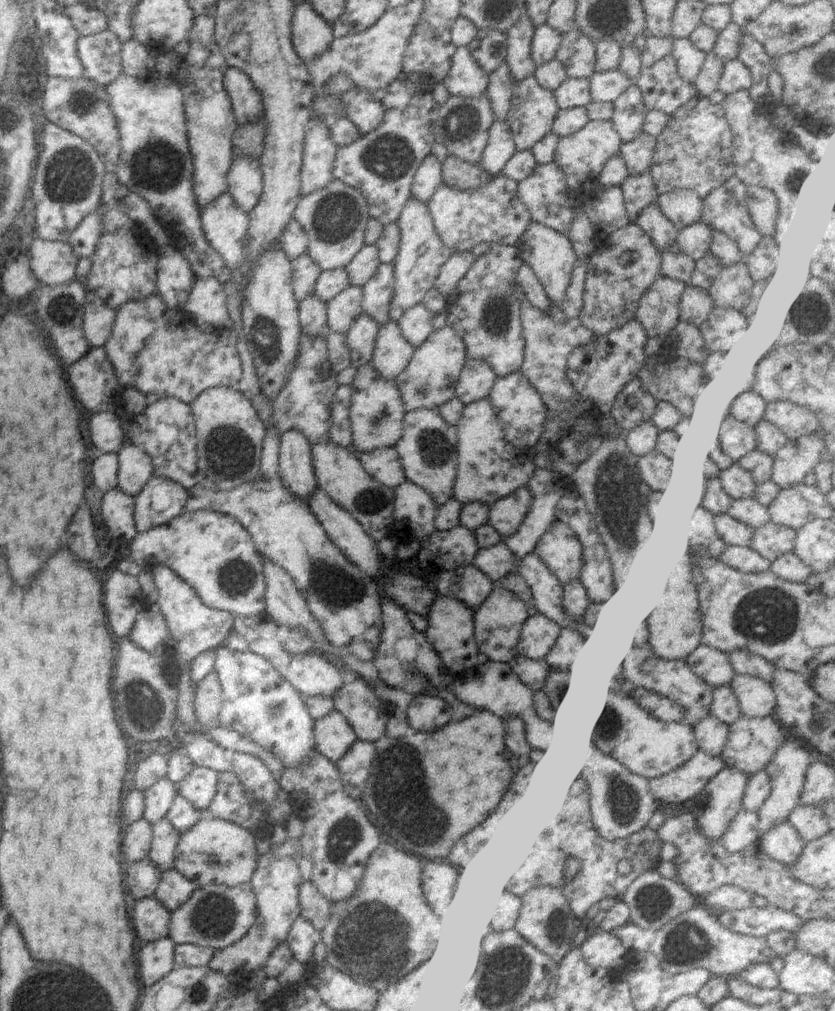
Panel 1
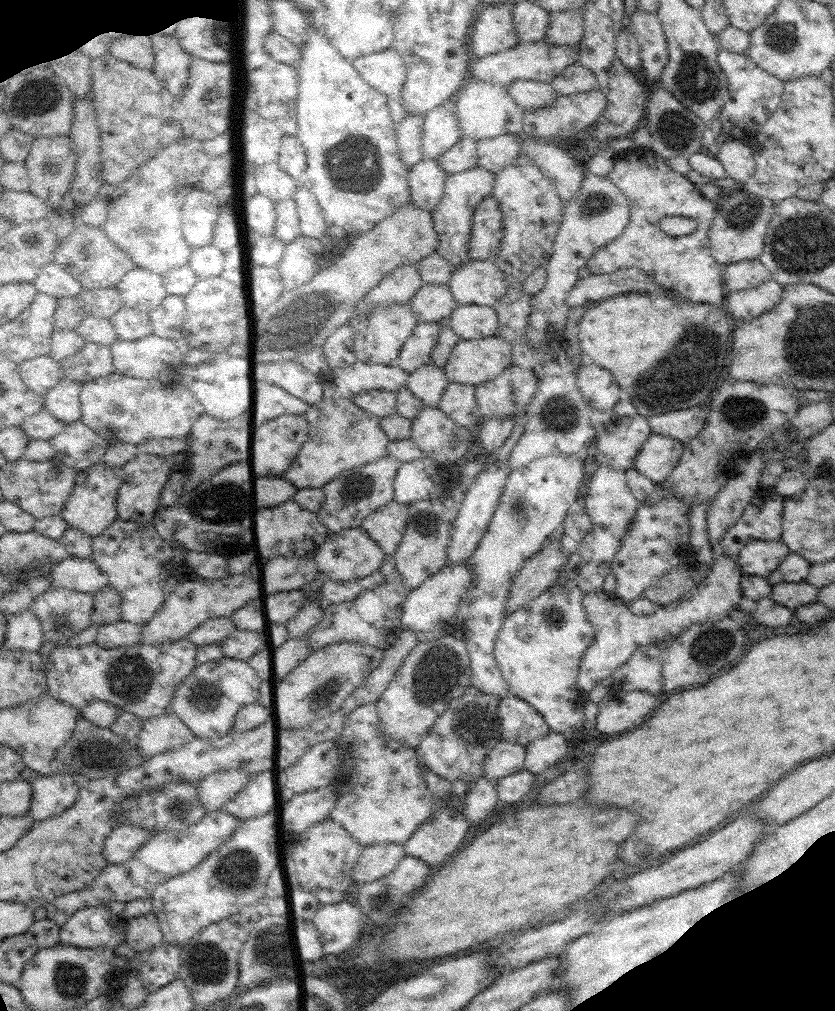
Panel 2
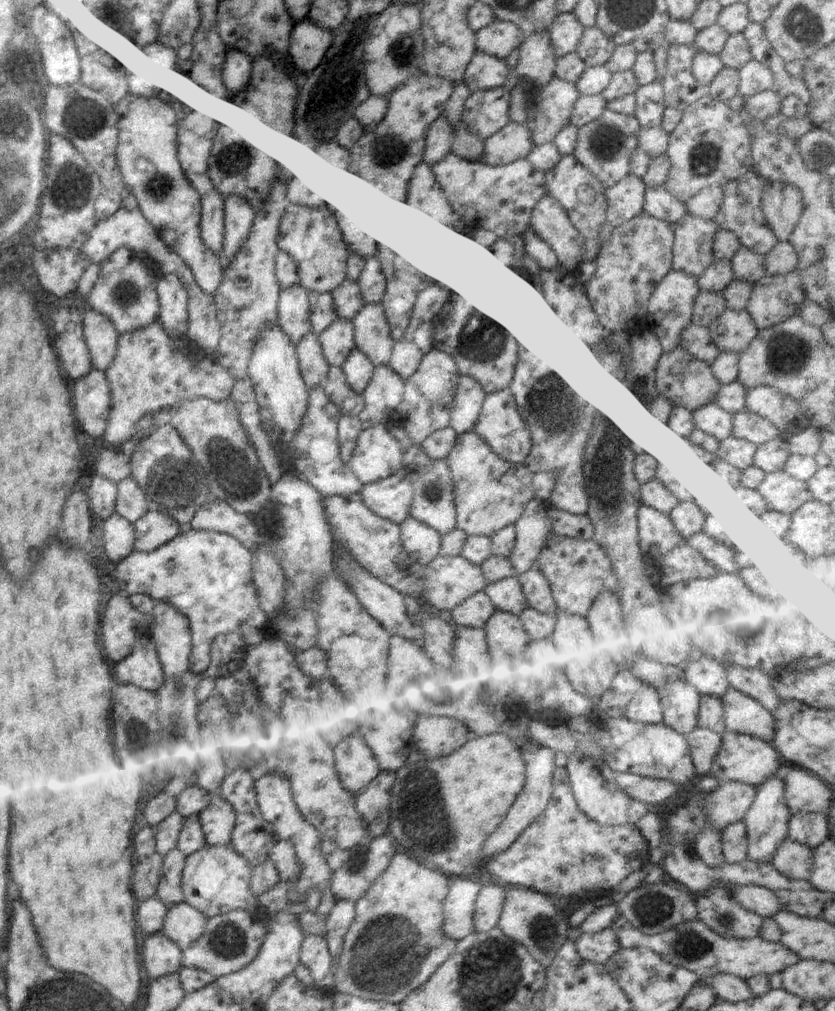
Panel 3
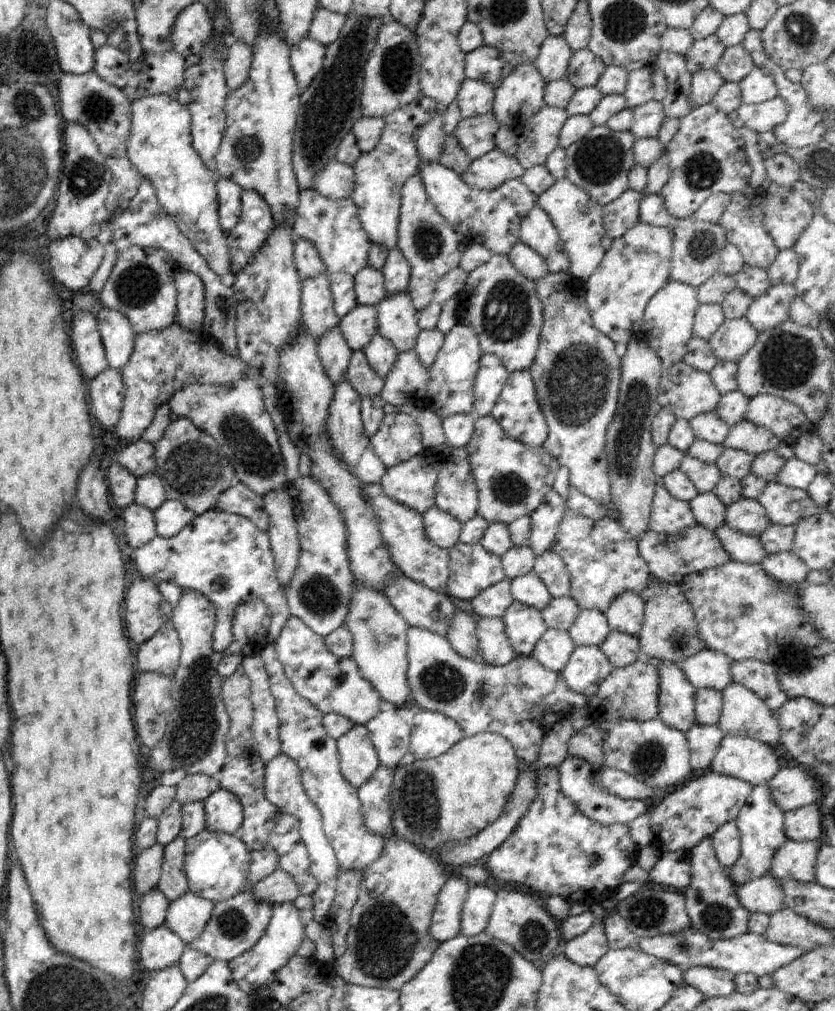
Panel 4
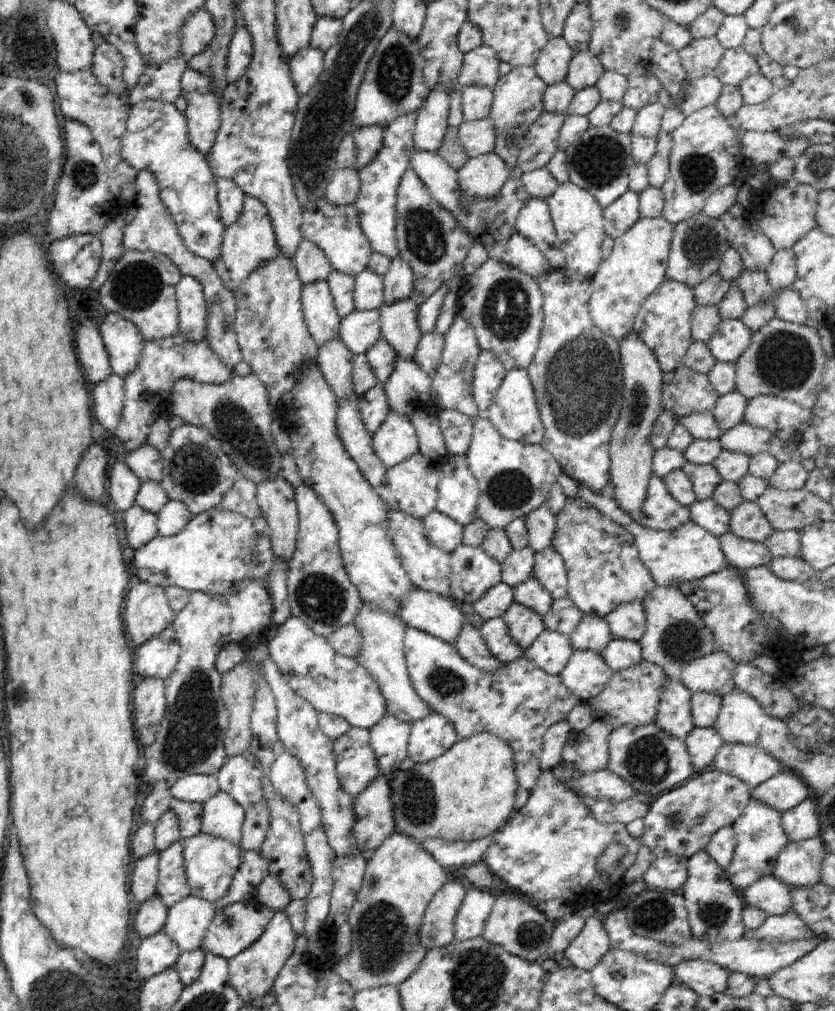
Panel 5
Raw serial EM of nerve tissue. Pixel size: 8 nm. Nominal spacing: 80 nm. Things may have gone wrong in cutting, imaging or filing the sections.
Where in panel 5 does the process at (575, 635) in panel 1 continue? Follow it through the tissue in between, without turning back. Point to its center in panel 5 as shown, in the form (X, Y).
(587, 674)

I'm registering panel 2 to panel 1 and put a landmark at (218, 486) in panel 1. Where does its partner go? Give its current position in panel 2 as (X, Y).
(477, 670)

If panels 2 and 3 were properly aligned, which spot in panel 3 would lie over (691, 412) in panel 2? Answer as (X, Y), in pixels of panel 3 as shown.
(382, 809)

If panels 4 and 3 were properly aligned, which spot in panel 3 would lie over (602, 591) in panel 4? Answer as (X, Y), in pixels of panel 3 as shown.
(584, 604)

